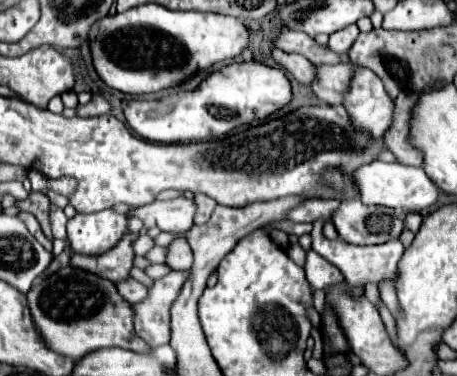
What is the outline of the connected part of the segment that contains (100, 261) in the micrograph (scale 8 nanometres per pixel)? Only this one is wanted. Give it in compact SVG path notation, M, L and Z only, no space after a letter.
M127 231L121 241L111 247L109 251L101 255L73 255L71 265L79 265L79 269L87 269L89 273L99 273L99 277L107 277L115 283L129 279L129 273L133 269L133 243L139 237L139 233Z

